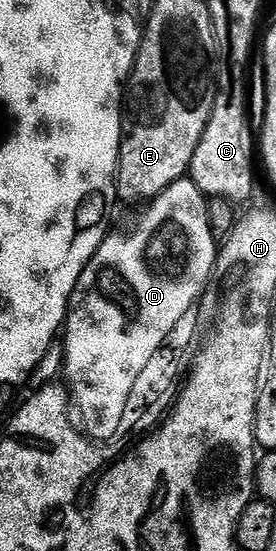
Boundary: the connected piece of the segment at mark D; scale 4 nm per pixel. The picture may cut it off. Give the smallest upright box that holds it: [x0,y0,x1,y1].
[65,179,217,433]

